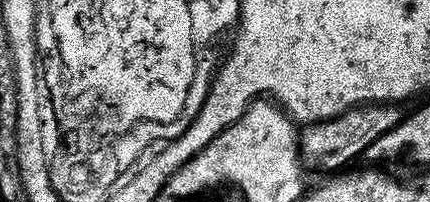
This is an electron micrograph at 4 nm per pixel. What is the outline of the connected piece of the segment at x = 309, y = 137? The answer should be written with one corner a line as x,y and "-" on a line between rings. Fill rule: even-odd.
370,103
356,105
354,109
343,111
326,121
315,121
306,124
299,133
301,159
306,170
314,169
320,175
333,175
344,170
350,163
360,158
371,143
381,135
386,135
403,118
402,111
393,103

